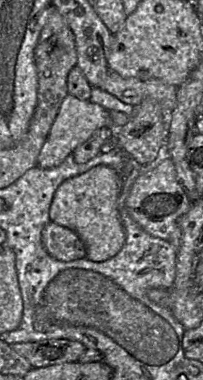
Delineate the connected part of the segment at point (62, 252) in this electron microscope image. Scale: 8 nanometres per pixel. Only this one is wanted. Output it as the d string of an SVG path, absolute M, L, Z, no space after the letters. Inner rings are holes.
M49 222L42 230L42 243L47 253L60 261L71 261L86 256L86 248L72 230Z

